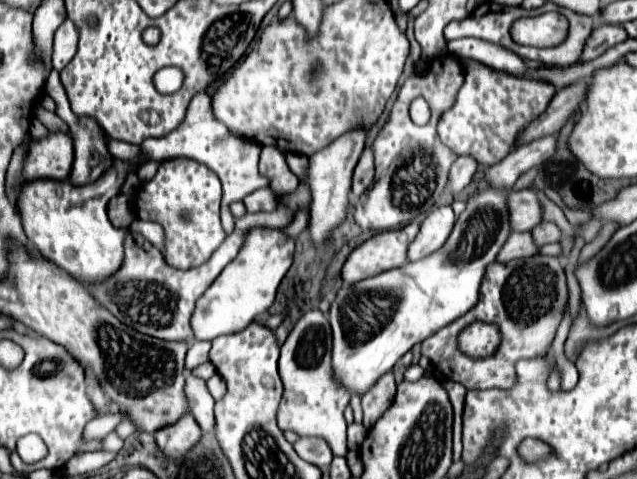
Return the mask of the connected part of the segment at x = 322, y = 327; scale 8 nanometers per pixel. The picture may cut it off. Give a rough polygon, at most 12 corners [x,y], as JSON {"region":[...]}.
{"region":[[304,313],[280,347],[278,427],[346,455],[350,393],[332,329]]}

